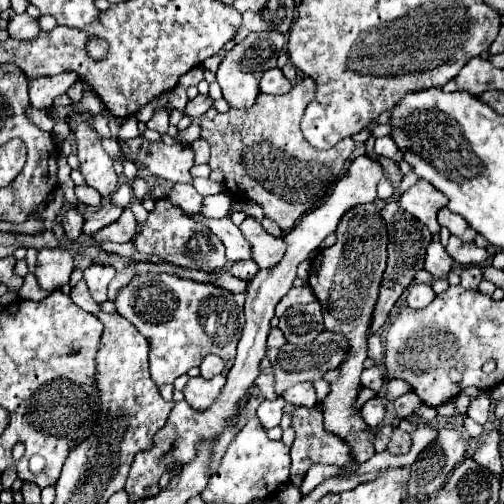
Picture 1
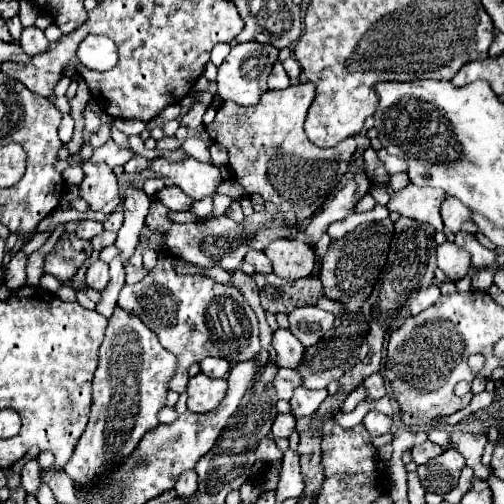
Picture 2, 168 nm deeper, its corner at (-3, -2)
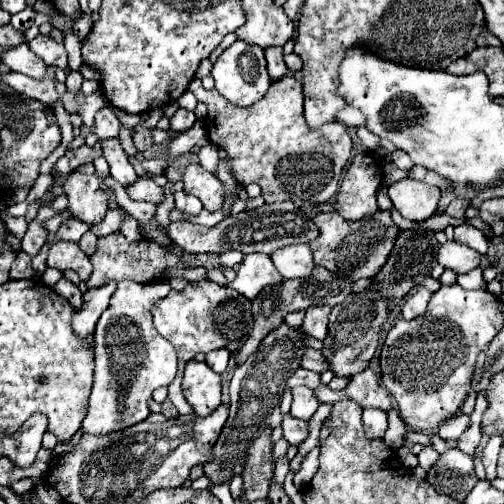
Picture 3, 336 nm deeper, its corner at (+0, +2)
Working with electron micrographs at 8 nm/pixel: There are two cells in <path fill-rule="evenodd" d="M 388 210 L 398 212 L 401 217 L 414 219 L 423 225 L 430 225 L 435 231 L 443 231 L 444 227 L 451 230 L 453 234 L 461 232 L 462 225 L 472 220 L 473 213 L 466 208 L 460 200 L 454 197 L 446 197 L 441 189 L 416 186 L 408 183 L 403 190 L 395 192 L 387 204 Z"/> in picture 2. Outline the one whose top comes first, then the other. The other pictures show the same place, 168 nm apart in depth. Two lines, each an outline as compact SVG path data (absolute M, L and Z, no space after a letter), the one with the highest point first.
M408 183L403 190L393 194L387 208L390 213L398 212L401 217L430 225L435 231L443 231L445 226L441 217L441 207L446 198L441 189Z
M447 197L442 203L441 217L443 224L455 235L457 232L461 232L460 229L465 222L472 220L472 216L472 211L454 197Z

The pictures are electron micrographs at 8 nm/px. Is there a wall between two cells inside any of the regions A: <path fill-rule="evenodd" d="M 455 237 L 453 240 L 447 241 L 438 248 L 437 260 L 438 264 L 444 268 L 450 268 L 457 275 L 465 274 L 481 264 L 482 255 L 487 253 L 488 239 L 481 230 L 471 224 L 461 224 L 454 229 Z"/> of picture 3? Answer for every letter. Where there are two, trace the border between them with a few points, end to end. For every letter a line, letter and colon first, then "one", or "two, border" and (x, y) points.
A: two, border (454, 239), (468, 245), (482, 254)

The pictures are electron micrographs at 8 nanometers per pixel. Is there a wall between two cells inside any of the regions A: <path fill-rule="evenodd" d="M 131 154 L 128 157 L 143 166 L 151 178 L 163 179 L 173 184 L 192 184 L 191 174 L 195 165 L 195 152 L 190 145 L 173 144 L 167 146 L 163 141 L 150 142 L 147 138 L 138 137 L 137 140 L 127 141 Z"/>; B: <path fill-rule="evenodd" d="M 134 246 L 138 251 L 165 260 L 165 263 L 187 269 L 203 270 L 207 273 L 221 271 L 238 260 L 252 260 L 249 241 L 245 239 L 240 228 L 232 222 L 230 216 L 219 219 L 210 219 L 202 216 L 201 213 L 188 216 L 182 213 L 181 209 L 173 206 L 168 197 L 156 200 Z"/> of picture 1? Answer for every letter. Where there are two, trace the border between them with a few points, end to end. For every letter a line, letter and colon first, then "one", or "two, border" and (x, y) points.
A: one
B: two, border (194, 216), (196, 221), (201, 221), (219, 238), (229, 263)

